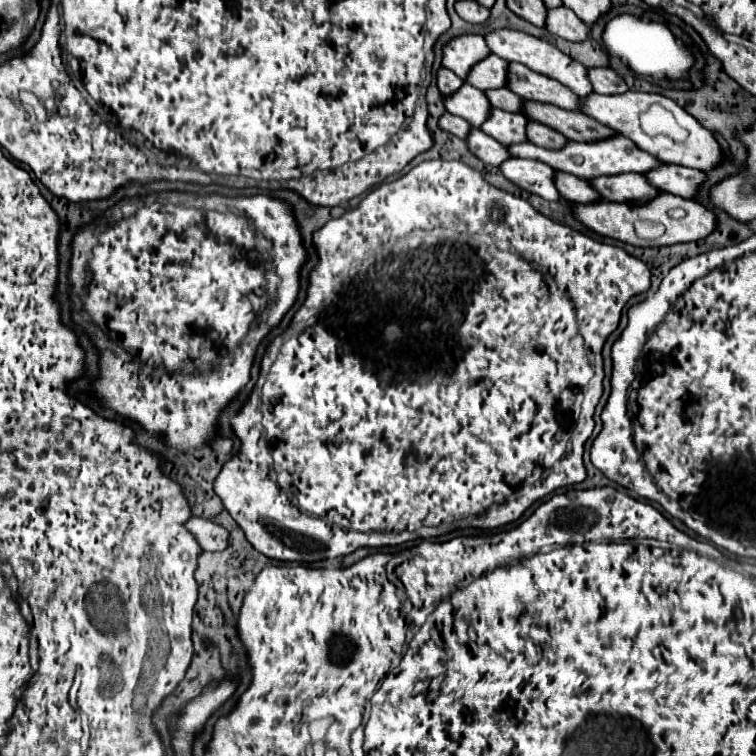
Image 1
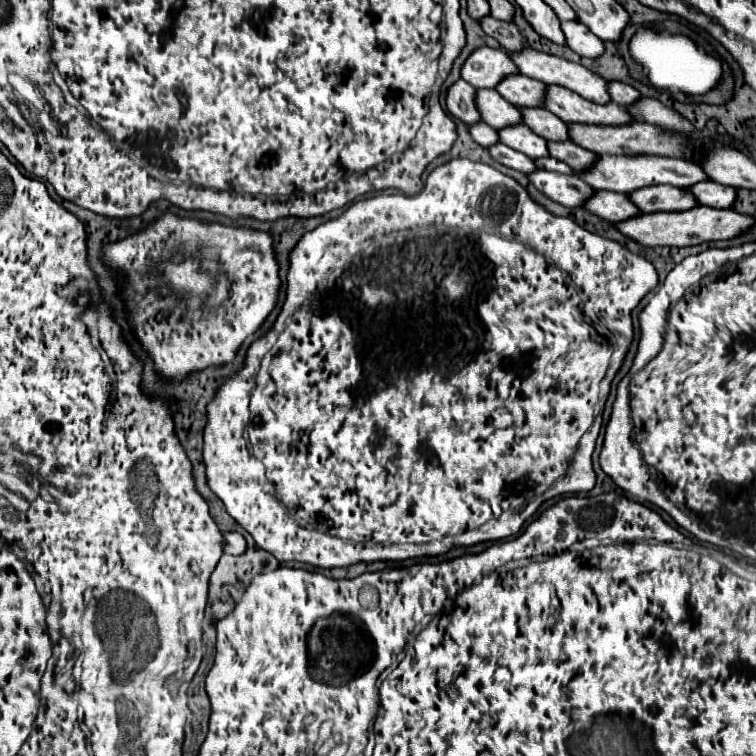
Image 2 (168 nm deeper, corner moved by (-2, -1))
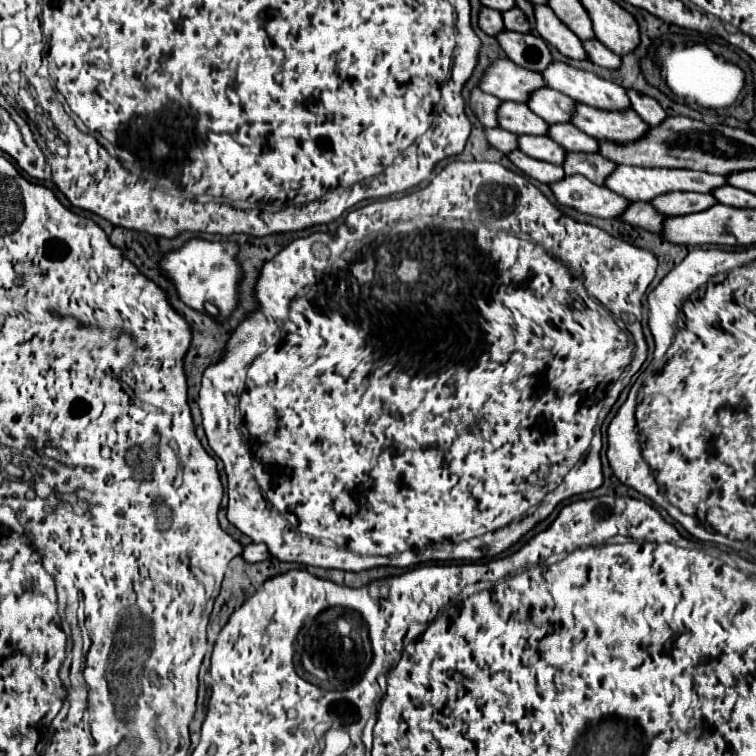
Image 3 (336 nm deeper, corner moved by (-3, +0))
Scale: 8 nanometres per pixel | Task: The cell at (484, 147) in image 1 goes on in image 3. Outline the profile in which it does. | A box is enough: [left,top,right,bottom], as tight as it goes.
[508,149,564,185]

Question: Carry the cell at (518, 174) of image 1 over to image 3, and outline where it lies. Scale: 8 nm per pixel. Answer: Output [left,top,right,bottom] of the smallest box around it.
[552,175,630,219]

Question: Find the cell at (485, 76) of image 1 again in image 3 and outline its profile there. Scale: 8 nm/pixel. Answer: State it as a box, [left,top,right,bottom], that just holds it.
[528,87,576,125]

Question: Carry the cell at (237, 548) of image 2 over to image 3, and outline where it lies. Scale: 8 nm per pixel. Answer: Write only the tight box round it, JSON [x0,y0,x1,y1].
[242,543,270,563]

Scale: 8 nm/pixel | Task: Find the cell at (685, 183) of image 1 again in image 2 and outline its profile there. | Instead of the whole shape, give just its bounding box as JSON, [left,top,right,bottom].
[689,180,735,208]

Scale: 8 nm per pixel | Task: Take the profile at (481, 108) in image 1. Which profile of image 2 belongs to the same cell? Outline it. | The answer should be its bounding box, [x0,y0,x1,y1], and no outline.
[477,90,521,130]

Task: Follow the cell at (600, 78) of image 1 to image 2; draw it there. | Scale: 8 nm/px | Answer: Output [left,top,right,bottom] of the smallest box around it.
[607,82,641,106]

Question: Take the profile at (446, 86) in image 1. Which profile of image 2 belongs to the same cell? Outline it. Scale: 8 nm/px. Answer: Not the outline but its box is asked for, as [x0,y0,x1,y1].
[447,78,479,124]

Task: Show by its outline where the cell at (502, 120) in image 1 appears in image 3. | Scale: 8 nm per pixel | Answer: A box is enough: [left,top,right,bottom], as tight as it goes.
[520,135,566,165]

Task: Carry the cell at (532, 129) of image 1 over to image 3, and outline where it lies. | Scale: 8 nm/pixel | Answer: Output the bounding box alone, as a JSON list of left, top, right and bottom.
[562,153,616,185]

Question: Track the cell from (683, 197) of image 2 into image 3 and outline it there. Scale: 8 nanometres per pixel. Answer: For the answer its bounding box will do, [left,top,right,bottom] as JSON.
[652,193,718,217]

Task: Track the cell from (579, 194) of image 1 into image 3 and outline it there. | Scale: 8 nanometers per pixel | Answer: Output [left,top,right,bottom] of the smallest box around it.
[622,203,666,233]

